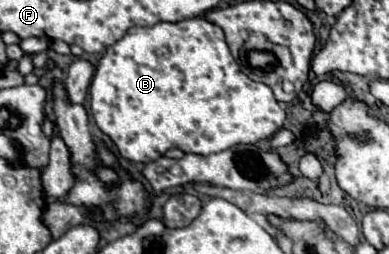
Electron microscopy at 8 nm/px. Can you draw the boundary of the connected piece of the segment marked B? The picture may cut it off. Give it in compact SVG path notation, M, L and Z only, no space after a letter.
M204 18L130 28L122 40L106 50L92 80L94 104L90 108L94 120L112 138L120 156L132 162L156 162L168 148L206 156L236 144L256 144L274 136L286 120L286 112L276 102L272 90L242 74L226 46L224 32Z

